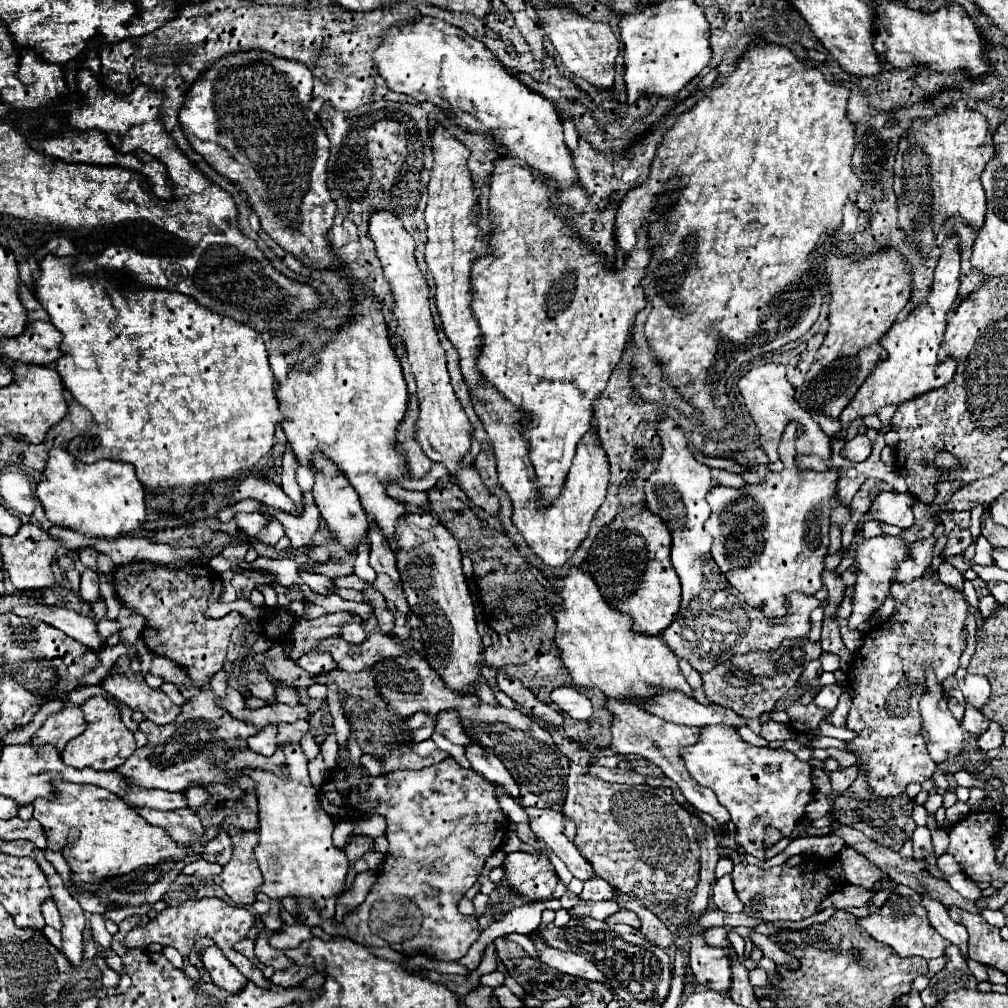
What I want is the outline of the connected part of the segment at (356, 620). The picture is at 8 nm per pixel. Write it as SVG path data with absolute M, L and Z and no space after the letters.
M355 615L349 623L343 625L343 639L347 643L363 643L365 641L365 631L363 631L359 615Z

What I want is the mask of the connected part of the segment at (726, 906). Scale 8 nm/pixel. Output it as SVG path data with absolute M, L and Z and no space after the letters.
M725 875L725 877L715 881L713 901L715 901L717 909L721 909L725 913L741 913L743 911L743 905L739 903L739 897L735 895L731 875Z

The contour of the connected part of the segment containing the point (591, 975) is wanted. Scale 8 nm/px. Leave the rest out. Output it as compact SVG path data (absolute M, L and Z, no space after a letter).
M541 939L533 941L541 961L561 973L569 973L575 977L583 977L587 981L597 981L597 983L605 983L605 975L601 975L601 971L597 971L595 963L589 963L589 959L585 959L583 955L577 953L565 953L565 951L557 951L547 947L545 943L541 943Z

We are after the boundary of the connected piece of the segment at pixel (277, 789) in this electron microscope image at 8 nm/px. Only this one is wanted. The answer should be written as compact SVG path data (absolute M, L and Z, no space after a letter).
M269 723L257 735L247 739L247 749L265 757L271 757L277 747L285 753L285 761L281 765L285 775L263 769L243 769L243 775L255 781L253 789L259 801L259 843L255 847L255 857L263 873L263 885L259 891L271 899L283 899L287 895L313 897L313 901L323 909L325 901L345 887L349 863L345 851L335 849L331 841L335 823L317 803L317 789L309 781L307 757L301 745L279 745L275 723Z

